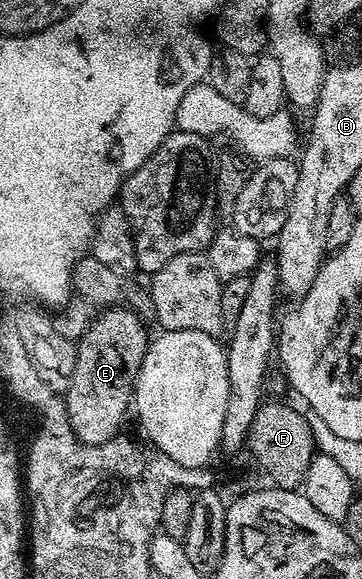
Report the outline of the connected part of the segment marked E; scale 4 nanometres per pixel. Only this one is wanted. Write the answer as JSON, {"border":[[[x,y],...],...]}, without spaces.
{"border":[[[129,307],[108,308],[95,317],[90,328],[77,343],[77,365],[74,366],[73,377],[68,383],[65,402],[71,431],[82,443],[97,445],[114,439],[120,432],[119,425],[122,423],[127,409],[130,410],[137,374],[149,342],[149,335],[147,335],[142,321],[136,315],[138,314]]]}

